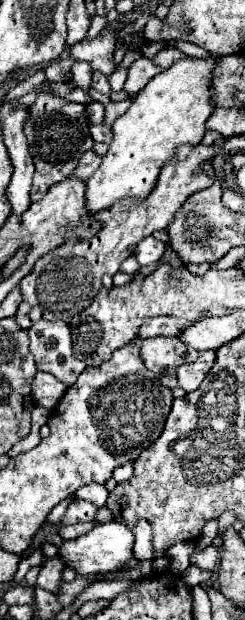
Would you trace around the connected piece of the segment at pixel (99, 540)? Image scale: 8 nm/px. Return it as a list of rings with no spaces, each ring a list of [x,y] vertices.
[[[107,522],[107,524],[97,524],[91,532],[67,540],[59,546],[59,558],[65,562],[65,566],[73,568],[77,574],[99,574],[99,572],[111,572],[117,566],[125,564],[127,560],[133,558],[133,532],[129,528],[123,528],[123,524],[117,522]]]

